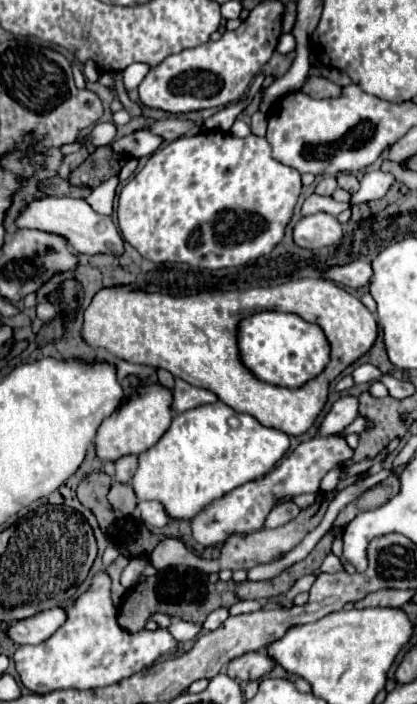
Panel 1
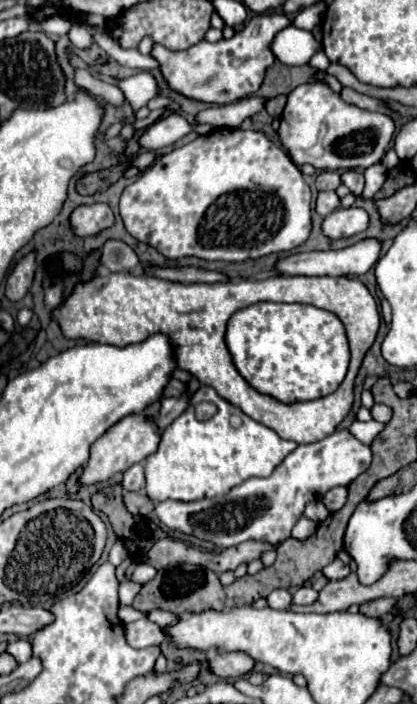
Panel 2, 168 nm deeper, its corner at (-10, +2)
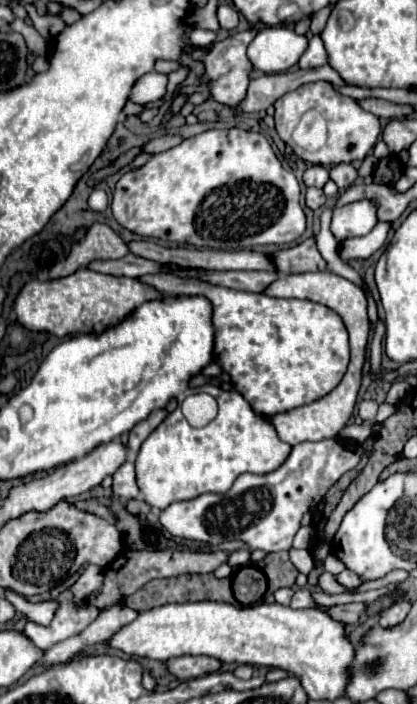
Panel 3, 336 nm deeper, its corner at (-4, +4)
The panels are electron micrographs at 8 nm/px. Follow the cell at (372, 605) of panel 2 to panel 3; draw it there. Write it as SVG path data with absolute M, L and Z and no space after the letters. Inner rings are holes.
M348 603L348 605L336 605L336 607L330 607L328 615L338 619L338 621L344 621L348 625L356 623L360 619L360 615L366 611L366 603Z

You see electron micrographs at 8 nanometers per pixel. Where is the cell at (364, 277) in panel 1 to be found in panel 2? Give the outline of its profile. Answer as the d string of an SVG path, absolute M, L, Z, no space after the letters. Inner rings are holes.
M362 239L338 251L294 253L276 261L276 271L284 275L364 275L380 257L378 239Z

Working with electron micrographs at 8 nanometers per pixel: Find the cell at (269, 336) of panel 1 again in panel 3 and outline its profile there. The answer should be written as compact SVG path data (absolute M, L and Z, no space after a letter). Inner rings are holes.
M172 273L144 275L140 277L140 281L170 295L190 295L190 293L204 295L212 303L214 361L226 373L230 373L234 387L242 393L242 397L252 405L252 409L258 415L274 415L312 403L324 397L326 393L330 393L346 373L348 359L350 359L348 333L342 319L326 305L302 301L302 299L274 299L268 295L250 295L246 291L216 287L200 279L182 279Z

